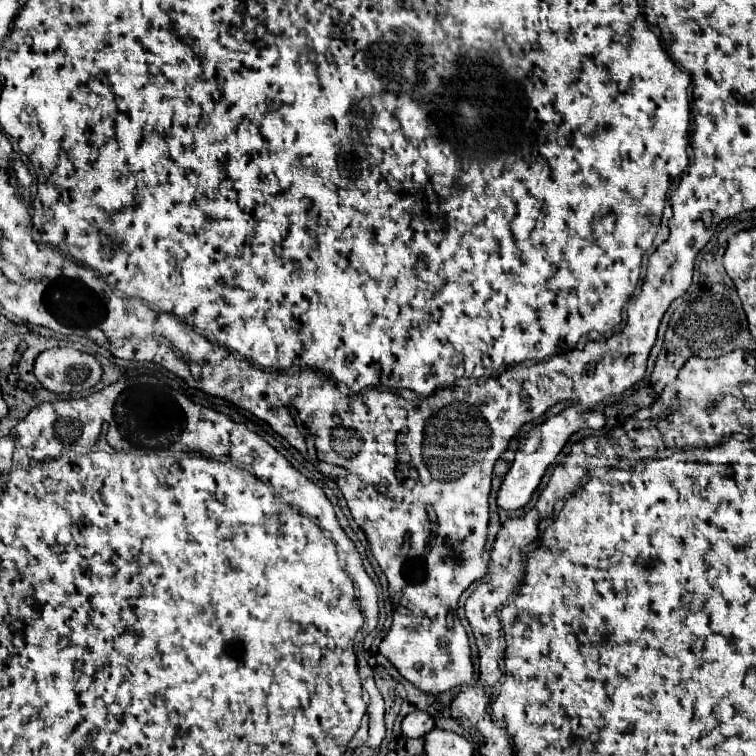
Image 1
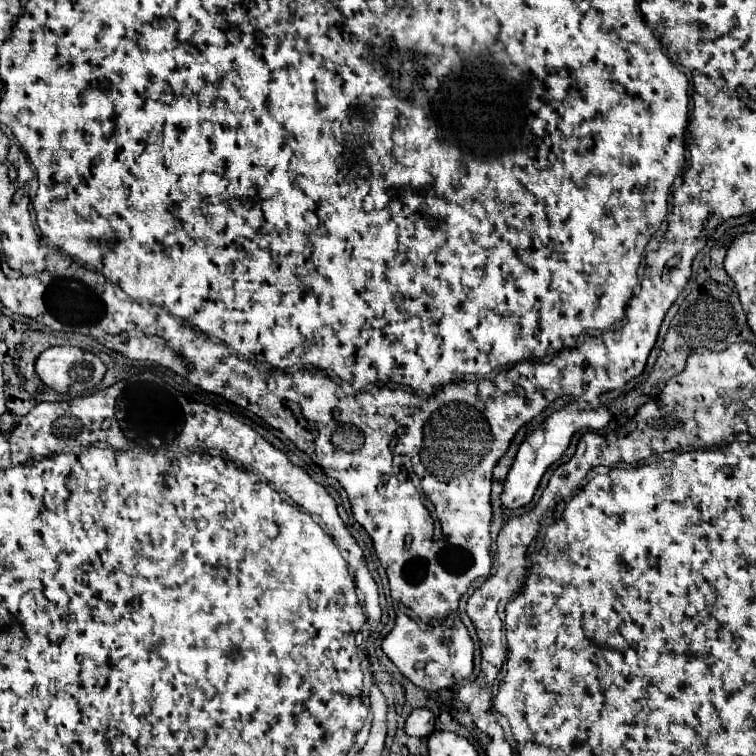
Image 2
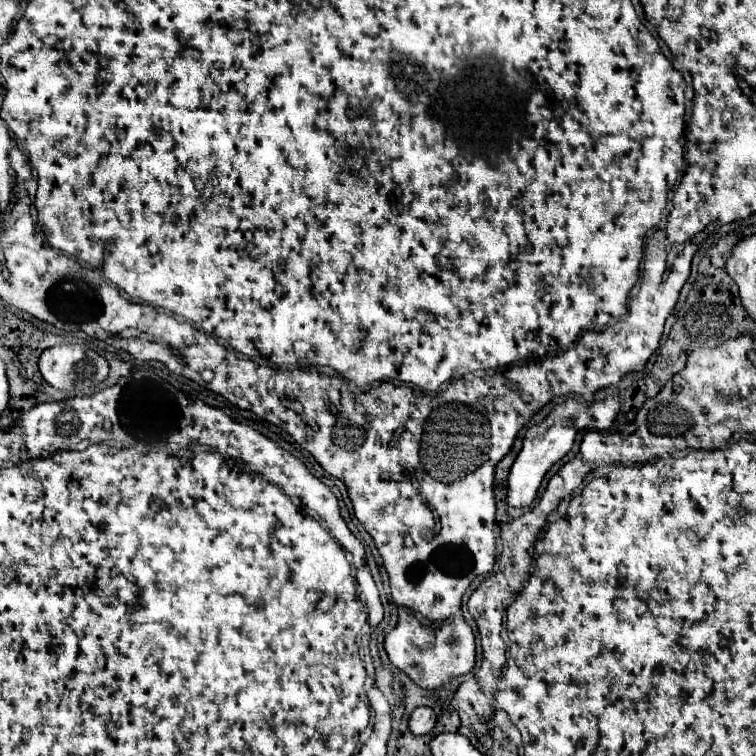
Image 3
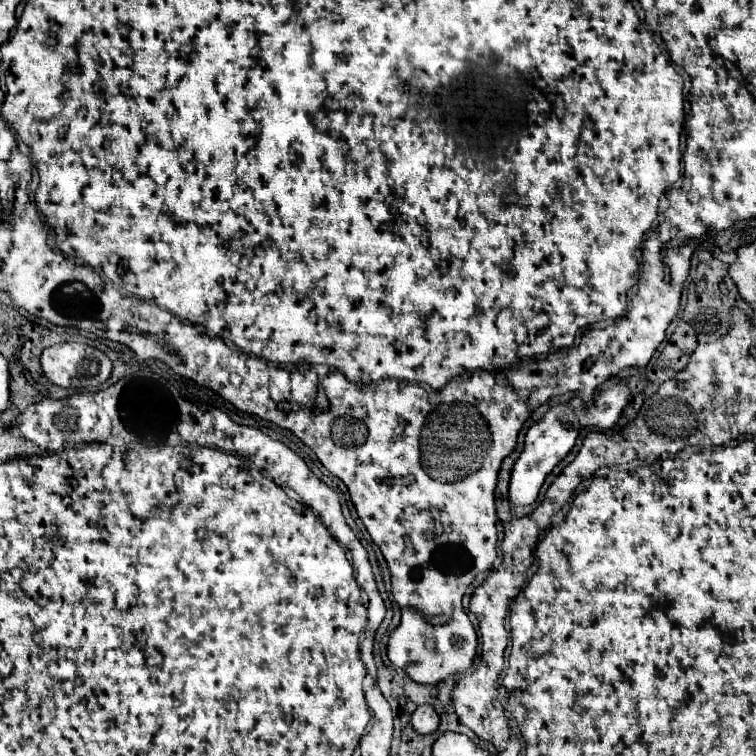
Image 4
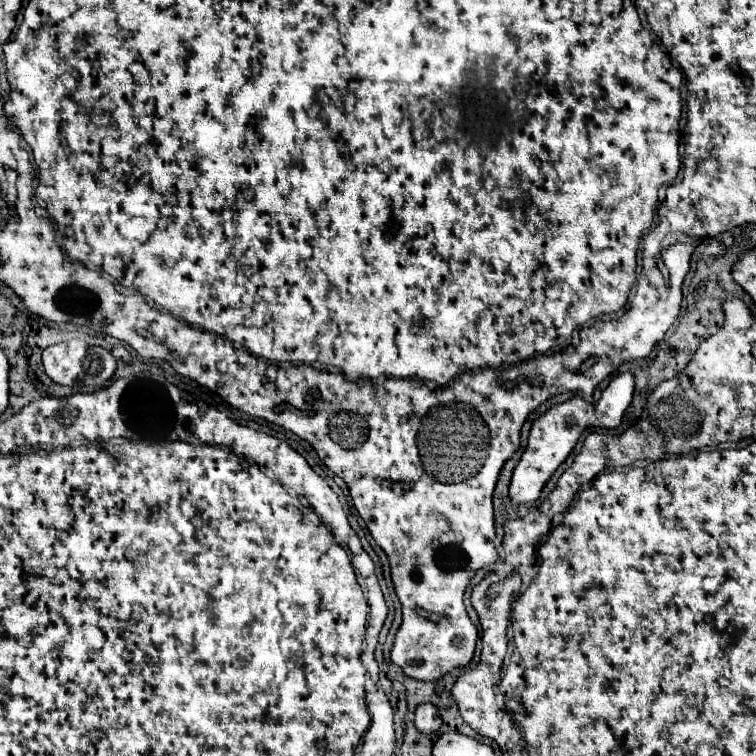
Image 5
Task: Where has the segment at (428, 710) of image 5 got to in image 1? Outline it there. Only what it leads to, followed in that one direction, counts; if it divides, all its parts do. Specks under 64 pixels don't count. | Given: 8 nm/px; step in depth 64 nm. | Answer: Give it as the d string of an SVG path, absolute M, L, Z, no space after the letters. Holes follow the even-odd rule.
M422 710L410 712L402 722L402 732L404 732L404 736L410 736L410 738L422 738L432 728L434 728L432 716L428 712L422 712Z

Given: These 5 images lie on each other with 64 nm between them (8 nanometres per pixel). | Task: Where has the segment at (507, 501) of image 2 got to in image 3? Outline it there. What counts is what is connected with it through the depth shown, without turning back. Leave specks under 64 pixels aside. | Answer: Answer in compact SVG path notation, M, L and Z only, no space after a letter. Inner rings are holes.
M608 394L604 400L589 405L576 398L570 398L566 402L554 406L552 412L544 418L544 422L530 426L524 436L524 446L522 446L516 462L510 468L508 496L506 496L508 506L530 506L538 494L544 474L560 458L564 458L570 452L578 432L583 429L606 430L606 428L610 428L618 410L620 410L620 396L618 394Z

